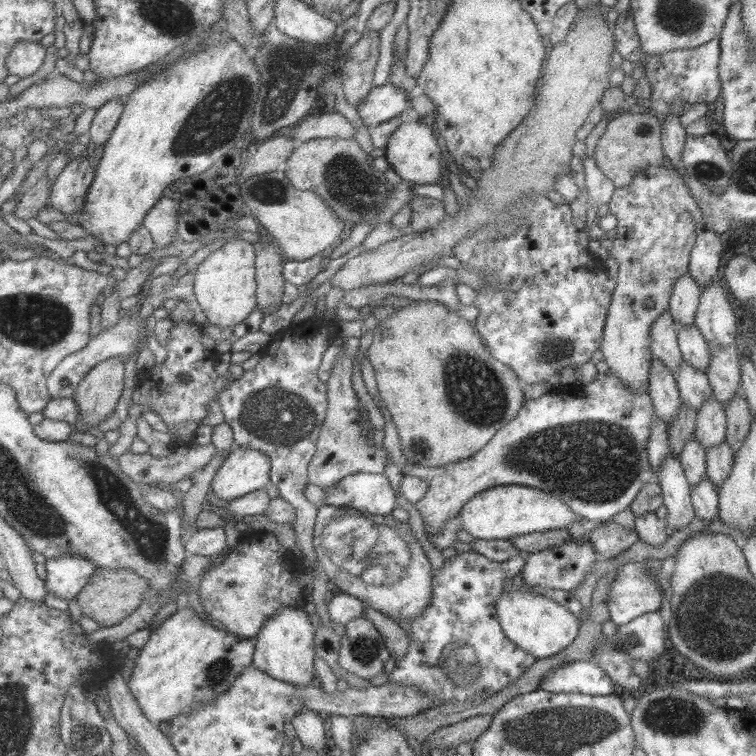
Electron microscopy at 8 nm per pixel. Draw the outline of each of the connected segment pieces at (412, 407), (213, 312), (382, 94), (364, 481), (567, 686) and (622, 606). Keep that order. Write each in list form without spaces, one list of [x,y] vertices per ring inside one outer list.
[[[415,300],[408,307],[399,308],[396,313],[380,323],[374,330],[374,334],[374,340],[370,347],[370,359],[375,368],[384,404],[393,415],[392,418],[399,430],[403,453],[411,464],[426,468],[436,468],[475,457],[476,452],[480,451],[492,440],[496,431],[506,426],[518,414],[528,396],[516,372],[508,365],[496,360],[492,353],[488,351],[488,347],[482,340],[482,337],[480,337],[480,334],[478,334],[478,331],[476,331],[474,323],[460,317],[457,311],[451,311],[442,302]]]
[[[238,238],[226,242],[199,266],[194,291],[210,322],[222,328],[237,327],[259,308],[258,257],[258,244]]]
[[[390,83],[374,87],[370,96],[357,105],[357,109],[363,123],[373,128],[408,112],[412,99],[406,89]]]
[[[359,473],[348,476],[327,490],[327,504],[356,508],[362,515],[394,514],[398,505],[396,490],[385,474]]]
[[[584,660],[568,662],[554,672],[548,672],[539,688],[551,693],[575,692],[594,696],[619,693],[619,689],[600,665]]]
[[[637,562],[618,567],[608,592],[610,626],[620,626],[665,606],[665,596],[656,577]]]

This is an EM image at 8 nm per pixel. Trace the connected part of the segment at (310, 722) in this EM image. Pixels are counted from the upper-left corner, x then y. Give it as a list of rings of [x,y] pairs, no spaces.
[[[306,709],[300,712],[300,716],[297,716],[292,723],[305,748],[319,751],[326,746],[328,728],[323,713]]]

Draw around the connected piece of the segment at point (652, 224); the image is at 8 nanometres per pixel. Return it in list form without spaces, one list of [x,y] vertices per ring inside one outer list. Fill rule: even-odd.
[[[668,164],[648,166],[638,172],[630,184],[615,188],[609,211],[618,221],[610,256],[620,267],[608,306],[601,351],[612,374],[632,392],[642,392],[649,388],[653,360],[650,327],[654,319],[669,309],[676,279],[689,273],[690,255],[698,238],[702,211],[696,197],[688,191],[684,177]],[[684,211],[692,214],[691,222],[680,222],[680,213]],[[646,276],[650,282],[644,281]],[[646,300],[652,300],[654,305],[646,307]]]

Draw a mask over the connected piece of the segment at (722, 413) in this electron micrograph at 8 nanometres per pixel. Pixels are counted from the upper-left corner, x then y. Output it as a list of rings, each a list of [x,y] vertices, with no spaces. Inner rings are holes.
[[[714,394],[697,412],[697,427],[695,437],[702,448],[708,449],[720,445],[726,438],[727,414],[724,405],[716,399]]]

